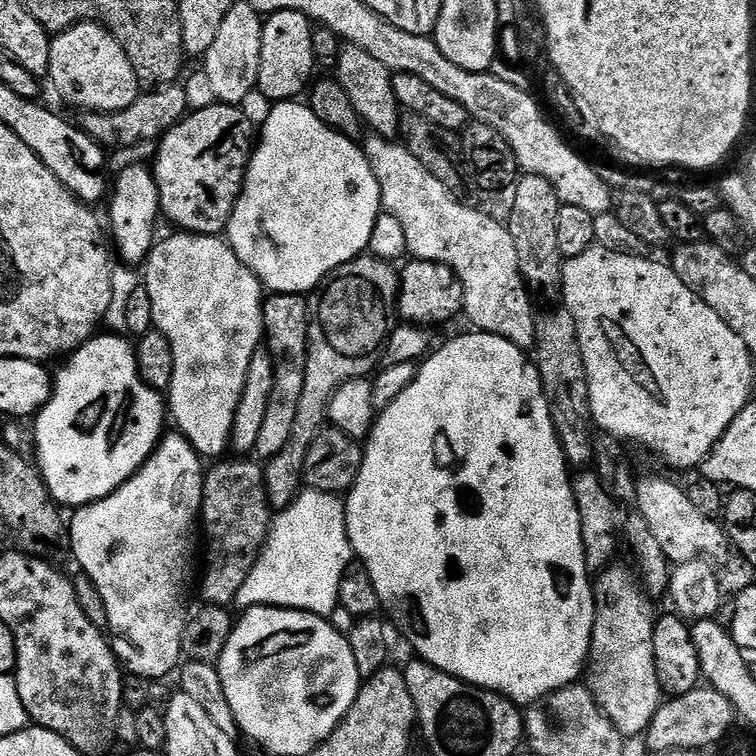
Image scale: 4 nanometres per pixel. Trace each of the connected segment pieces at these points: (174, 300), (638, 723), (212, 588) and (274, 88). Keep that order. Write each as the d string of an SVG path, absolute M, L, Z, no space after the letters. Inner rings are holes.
M183 230L177 231L175 233L177 236L168 236L161 239L159 242L152 245L152 252L148 256L146 261L146 267L143 269L145 272L142 272L142 284L143 287L148 289L148 293L150 294L150 306L154 306L154 318L152 319L152 323L154 325L155 331L161 332L162 334L166 334L166 338L170 342L170 350L174 352L174 378L170 382L170 386L168 387L168 391L166 393L166 408L170 413L170 420L172 420L175 427L178 429L181 436L184 436L189 442L194 446L194 450L198 453L201 458L209 458L208 456L216 456L212 458L220 458L225 455L223 454L229 449L230 441L232 439L232 427L234 426L234 414L238 410L238 402L242 398L242 386L246 384L246 370L250 370L250 358L254 358L254 354L256 353L257 348L261 347L262 337L264 334L264 301L266 299L265 293L262 291L262 285L260 283L260 279L252 273L248 267L243 264L234 254L234 250L228 244L227 239L221 238L220 236L198 236L194 232L185 232Z
M619 562L595 577L594 595L596 621L588 651L586 687L621 736L640 738L648 731L662 703L660 679L654 666L652 649L658 616L652 613L649 593L638 583L637 575Z
M252 458L232 459L236 460L213 463L216 465L213 468L211 465L204 477L200 524L202 548L208 553L202 556L204 577L200 580L200 592L204 595L205 605L228 606L235 601L238 590L260 556L260 549L264 547L274 519L264 485L263 467Z
M298 10L273 12L264 20L262 62L258 66L256 87L259 95L264 95L268 102L296 100L299 92L303 93L309 87L312 71L318 68L314 58L313 27L313 21Z

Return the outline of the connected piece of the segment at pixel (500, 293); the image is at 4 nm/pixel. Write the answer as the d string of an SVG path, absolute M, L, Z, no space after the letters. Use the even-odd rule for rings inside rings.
M375 134L367 137L369 140L363 141L362 147L366 158L370 162L370 166L374 170L374 178L378 178L378 186L380 187L380 203L383 211L389 212L394 218L398 218L398 223L402 226L402 230L406 230L406 246L409 253L418 260L432 260L435 264L444 264L448 268L454 270L454 274L460 279L460 285L464 291L463 315L468 315L468 320L473 329L486 334L494 334L498 338L506 338L506 342L514 342L514 346L525 350L532 350L536 347L536 321L537 313L532 313L532 300L530 289L524 283L524 276L520 273L518 266L518 250L514 250L514 238L510 238L510 230L507 223L495 220L492 216L487 216L484 212L479 212L476 208L467 208L464 204L456 201L457 197L446 186L442 186L442 182L438 182L438 178L434 178L434 174L430 174L430 170L426 170L426 166L422 166L422 162L418 162L418 158L414 158L414 154L410 154L410 150L404 147L403 143L396 140L388 140L385 136L377 136Z

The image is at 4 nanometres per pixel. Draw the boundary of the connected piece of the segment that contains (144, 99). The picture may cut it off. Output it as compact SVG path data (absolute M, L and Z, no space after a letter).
M183 83L166 84L162 88L145 91L137 100L130 102L126 110L117 112L84 112L78 127L91 140L105 149L136 148L147 140L159 141L175 124L179 124L190 109L187 104L186 90Z

